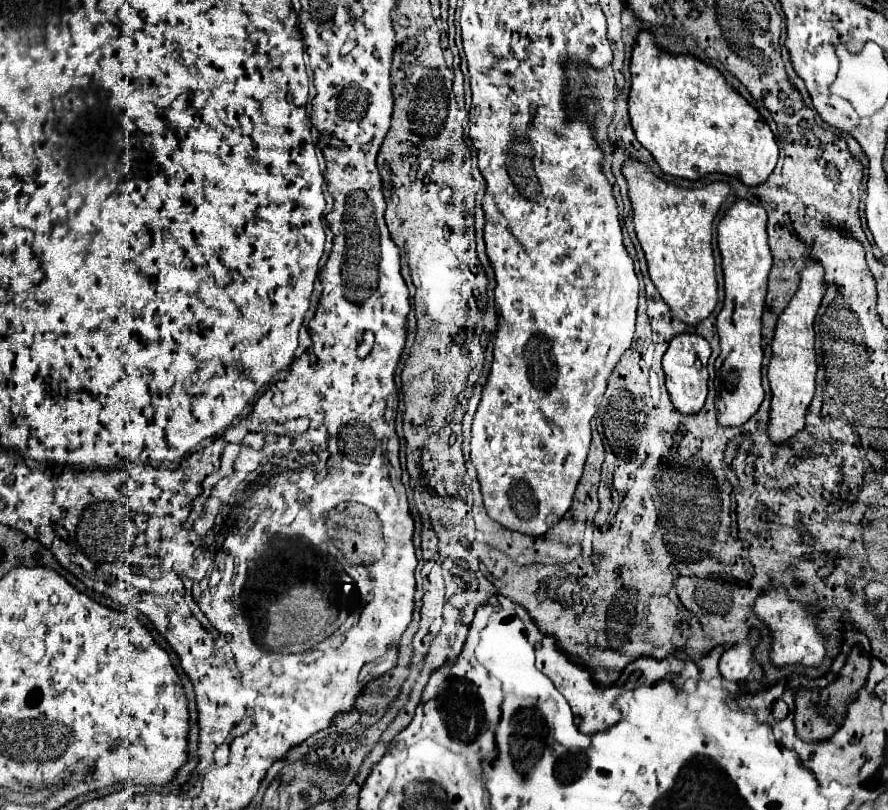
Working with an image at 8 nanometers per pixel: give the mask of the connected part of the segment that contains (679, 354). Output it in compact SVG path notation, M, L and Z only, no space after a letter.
M682 333L670 341L668 351L664 353L662 367L666 373L666 387L670 393L670 399L674 407L684 415L698 413L706 403L706 383L708 383L708 371L706 363L710 359L710 345L704 337L694 333Z

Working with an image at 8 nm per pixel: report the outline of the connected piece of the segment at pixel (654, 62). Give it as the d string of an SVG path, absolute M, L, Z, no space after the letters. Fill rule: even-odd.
M640 33L632 51L630 73L632 87L628 111L632 129L640 145L652 153L664 173L688 181L702 179L710 173L722 173L740 179L748 187L756 187L770 177L778 161L778 145L772 129L740 93L728 87L726 79L714 67L694 59L692 55L672 57L654 45L650 33Z

